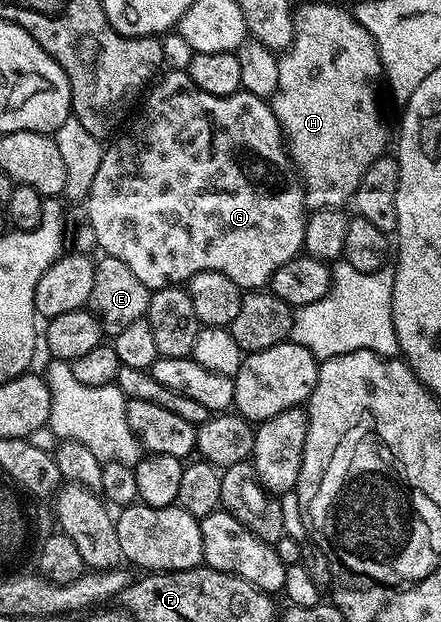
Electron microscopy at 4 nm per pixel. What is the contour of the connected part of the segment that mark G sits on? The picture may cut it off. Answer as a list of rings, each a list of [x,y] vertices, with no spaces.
[[[169,70],[167,74],[164,80],[161,78],[147,92],[148,100],[146,95],[143,100],[144,108],[141,109],[140,116],[133,121],[132,128],[121,139],[113,138],[104,147],[104,156],[98,165],[98,173],[94,173],[94,185],[90,185],[86,196],[86,204],[88,203],[86,221],[92,226],[91,235],[97,238],[97,248],[104,255],[118,257],[118,261],[126,261],[126,266],[134,272],[134,277],[138,277],[138,281],[142,281],[142,285],[146,285],[149,292],[158,291],[163,287],[187,284],[188,280],[203,271],[226,273],[226,277],[230,277],[230,281],[234,281],[234,285],[242,289],[267,288],[272,282],[274,273],[278,273],[278,269],[282,269],[288,261],[304,251],[306,221],[310,214],[306,202],[306,186],[287,149],[284,130],[276,120],[271,106],[249,91],[241,89],[235,91],[233,95],[215,95],[198,89],[198,85],[194,85],[187,71]]]

